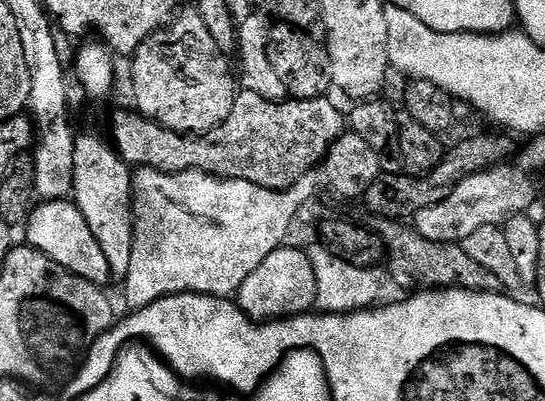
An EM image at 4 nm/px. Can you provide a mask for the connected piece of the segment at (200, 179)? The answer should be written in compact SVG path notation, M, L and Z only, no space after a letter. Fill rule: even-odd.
M147 168L137 169L130 187L133 248L129 271L122 279L127 309L135 312L160 298L171 298L173 294L235 295L246 276L250 276L270 252L285 245L284 237L296 213L311 200L316 190L313 176L310 172L302 175L286 190L266 190L246 181L216 178L198 170L163 174Z

